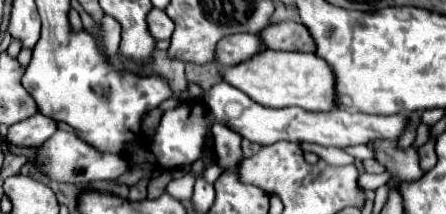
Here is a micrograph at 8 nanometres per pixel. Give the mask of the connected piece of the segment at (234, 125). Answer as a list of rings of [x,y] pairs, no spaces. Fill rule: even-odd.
[[[225,81],[213,85],[207,91],[205,103],[217,123],[223,123],[241,137],[259,145],[273,145],[277,141],[297,141],[297,143],[317,143],[323,147],[349,147],[349,145],[371,143],[375,139],[399,139],[407,121],[407,117],[403,115],[383,117],[383,115],[365,115],[359,111],[345,111],[345,109],[335,109],[327,113],[305,111],[301,107],[271,109],[253,103],[253,99],[249,99],[243,91],[235,91],[235,87],[231,87]]]

